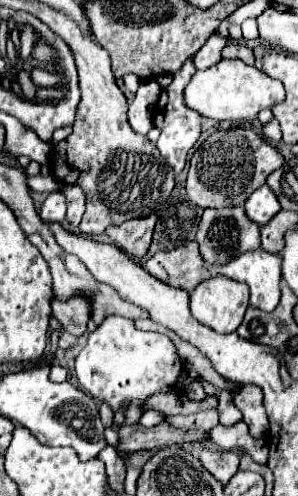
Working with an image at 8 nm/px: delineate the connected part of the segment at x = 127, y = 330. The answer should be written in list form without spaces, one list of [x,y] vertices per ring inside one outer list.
[[[107,317],[99,327],[97,331],[93,331],[87,339],[87,345],[81,349],[81,353],[77,355],[75,359],[75,375],[77,375],[77,381],[81,385],[81,389],[85,393],[89,393],[91,397],[99,399],[99,401],[107,401],[111,405],[113,411],[119,409],[119,405],[123,401],[131,401],[129,409],[125,411],[125,423],[135,423],[139,421],[141,417],[141,407],[139,403],[149,397],[149,395],[155,395],[155,393],[161,393],[161,391],[173,391],[173,385],[169,383],[177,383],[179,377],[181,377],[181,371],[183,371],[183,363],[175,351],[175,345],[171,343],[169,337],[161,335],[161,333],[149,333],[149,331],[139,331],[131,319],[125,319],[125,317]]]

